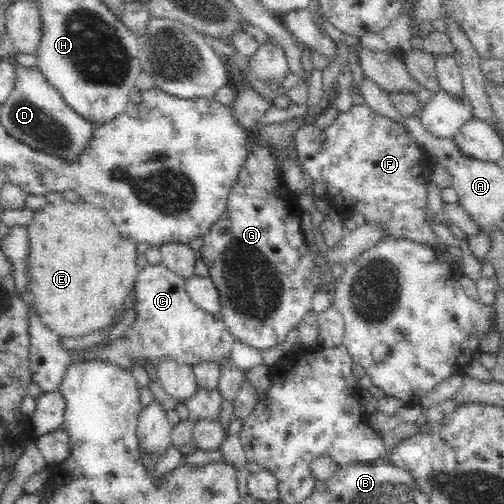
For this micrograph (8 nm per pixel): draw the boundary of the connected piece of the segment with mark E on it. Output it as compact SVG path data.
M64 198L60 204L46 202L34 210L29 225L28 268L30 290L34 293L35 308L41 321L60 336L78 337L89 335L114 323L121 306L126 302L139 267L136 265L136 242L120 234L118 225L104 208L96 208L90 201L69 202Z

